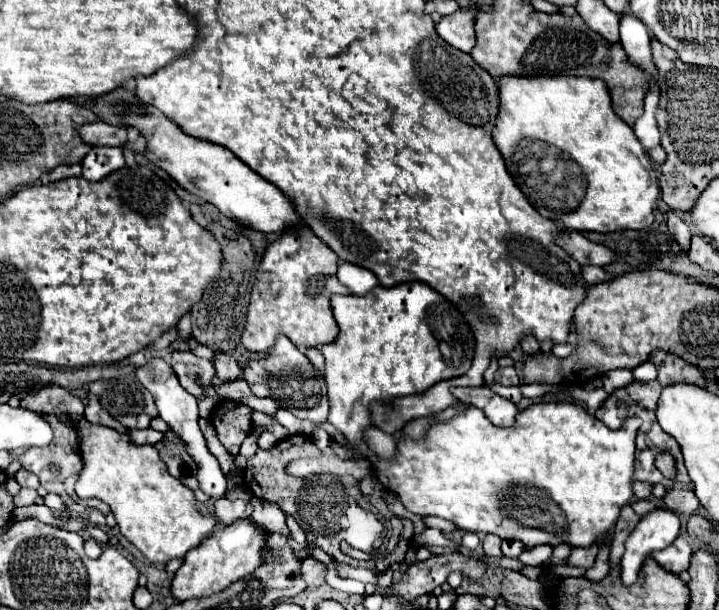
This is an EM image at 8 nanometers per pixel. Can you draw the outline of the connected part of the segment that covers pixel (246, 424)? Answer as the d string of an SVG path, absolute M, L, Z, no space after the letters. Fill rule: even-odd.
M220 403L220 407L216 407L210 415L210 421L218 433L220 443L230 455L236 457L242 441L248 437L248 431L252 431L252 409L246 405L226 407Z

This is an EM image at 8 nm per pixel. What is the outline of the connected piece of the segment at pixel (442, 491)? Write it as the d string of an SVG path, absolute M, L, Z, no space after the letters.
M542 401L542 403L534 403L530 407L526 407L524 411L520 411L516 415L516 421L512 427L496 427L488 421L488 417L484 417L484 413L478 407L466 407L462 413L452 415L448 421L434 421L430 425L430 429L426 431L426 435L422 439L410 439L410 437L400 437L396 441L396 459L382 459L378 457L376 463L372 463L372 471L378 477L378 481L394 491L398 495L398 499L402 501L402 505L410 511L416 513L420 517L426 515L434 515L434 517L442 517L448 519L452 523L456 523L462 531L474 531L474 533L494 533L500 535L502 539L514 537L518 541L522 541L526 547L534 547L534 545L542 545L542 543L550 543L550 545L560 545L560 543L572 543L574 547L586 547L590 545L594 539L602 539L606 533L610 533L618 521L620 509L632 501L634 493L632 493L632 473L634 473L634 445L636 445L636 433L642 425L640 417L630 417L628 421L622 423L622 427L618 429L610 429L606 427L600 419L596 419L594 415L590 415L582 405L578 403L568 403L568 401Z

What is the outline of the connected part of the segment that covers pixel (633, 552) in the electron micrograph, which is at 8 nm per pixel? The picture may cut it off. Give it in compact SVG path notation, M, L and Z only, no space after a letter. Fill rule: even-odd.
M658 507L646 513L636 529L626 539L626 553L622 557L622 581L632 585L638 579L644 559L654 549L666 549L674 543L680 531L680 519L674 511Z

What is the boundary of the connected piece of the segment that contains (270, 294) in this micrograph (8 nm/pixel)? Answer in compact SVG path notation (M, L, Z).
M306 227L286 229L268 245L256 281L252 287L248 317L242 333L242 343L248 351L268 351L278 335L286 335L296 347L322 347L338 335L338 325L330 309L330 297L350 291L336 277L338 257L326 249Z

